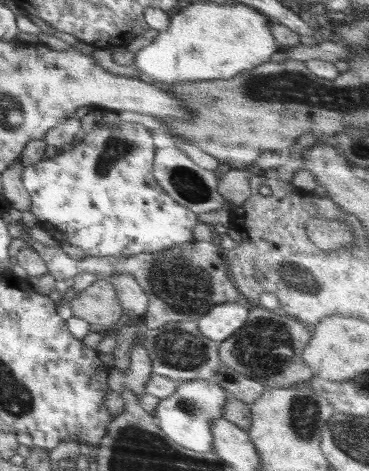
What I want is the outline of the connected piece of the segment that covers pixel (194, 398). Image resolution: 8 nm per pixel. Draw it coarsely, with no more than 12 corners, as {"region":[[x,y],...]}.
{"region":[[210,380],[181,381],[154,417],[166,436],[214,451],[211,424],[228,393]]}

